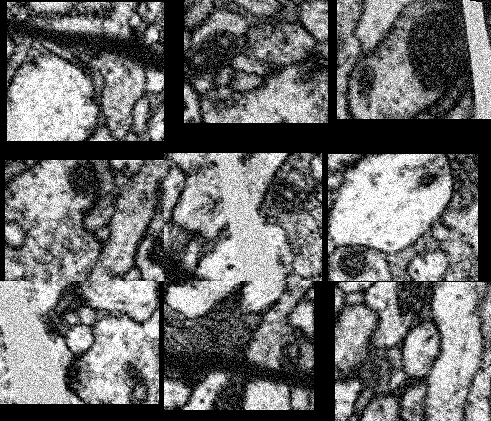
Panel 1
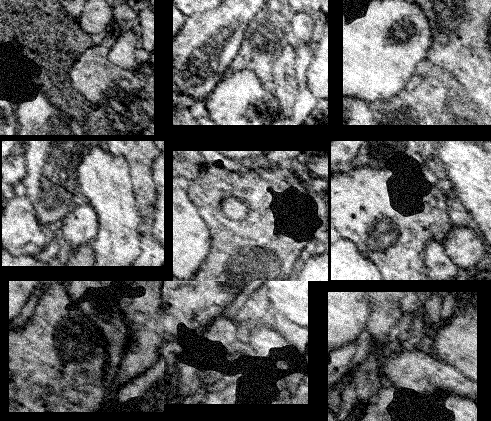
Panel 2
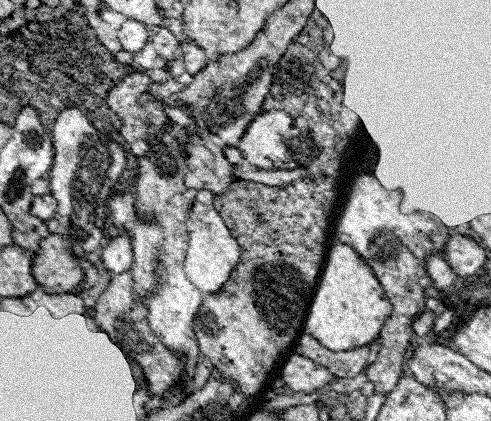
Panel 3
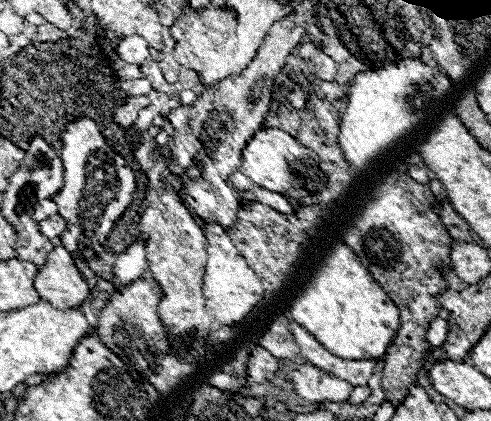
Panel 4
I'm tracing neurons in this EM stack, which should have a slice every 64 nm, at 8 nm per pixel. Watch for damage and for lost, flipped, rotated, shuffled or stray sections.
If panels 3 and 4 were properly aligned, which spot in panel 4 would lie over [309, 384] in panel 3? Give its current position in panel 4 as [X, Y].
[316, 393]

